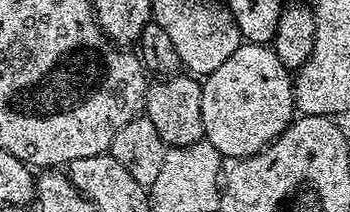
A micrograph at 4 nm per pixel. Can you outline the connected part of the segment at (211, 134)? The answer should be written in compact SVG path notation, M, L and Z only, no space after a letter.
M242 43L224 63L204 77L202 81L202 131L205 140L226 159L255 157L273 143L289 127L296 116L294 83L291 70L280 63L273 48L266 43Z

